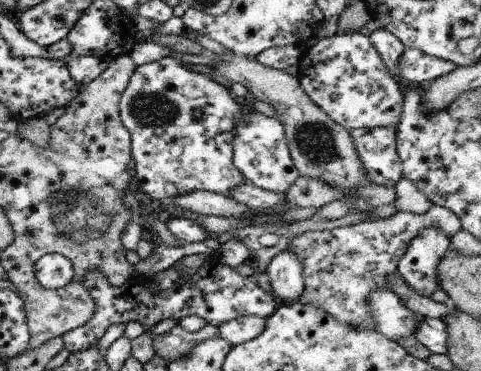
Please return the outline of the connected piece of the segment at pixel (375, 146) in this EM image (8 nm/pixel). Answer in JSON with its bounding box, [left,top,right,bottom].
[350,127,402,187]

